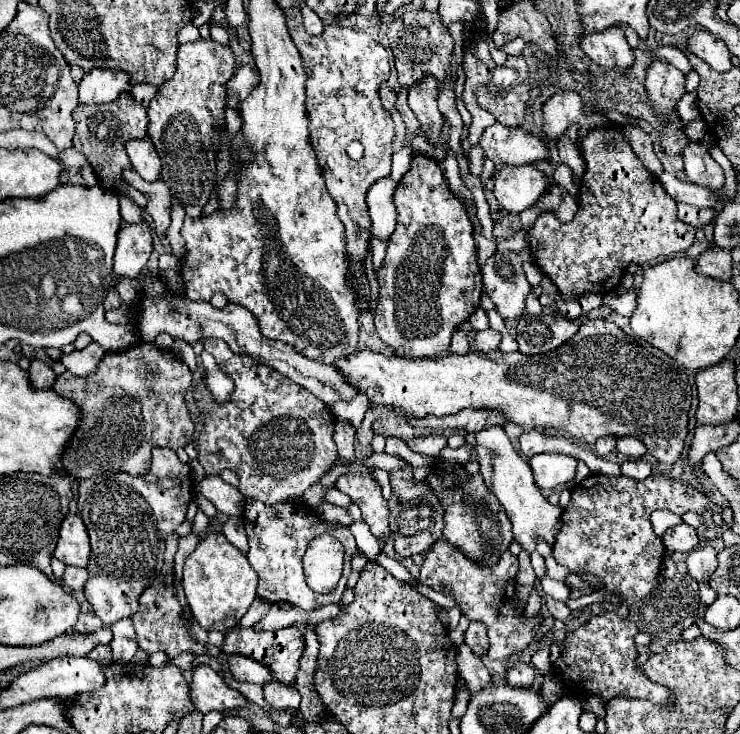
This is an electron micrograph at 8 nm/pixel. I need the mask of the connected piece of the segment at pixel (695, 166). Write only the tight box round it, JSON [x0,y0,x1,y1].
[683,132,723,190]

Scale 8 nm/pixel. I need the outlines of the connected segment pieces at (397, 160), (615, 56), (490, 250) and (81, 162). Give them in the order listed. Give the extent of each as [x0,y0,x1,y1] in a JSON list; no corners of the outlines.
[[391,148,413,182],[581,28,635,72],[474,234,496,266],[57,148,87,168]]

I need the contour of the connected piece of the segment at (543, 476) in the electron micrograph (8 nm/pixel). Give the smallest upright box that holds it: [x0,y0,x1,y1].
[529,454,577,490]

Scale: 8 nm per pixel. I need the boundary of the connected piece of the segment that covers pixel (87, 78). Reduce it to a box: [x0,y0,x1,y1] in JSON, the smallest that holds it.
[79,70,131,102]

